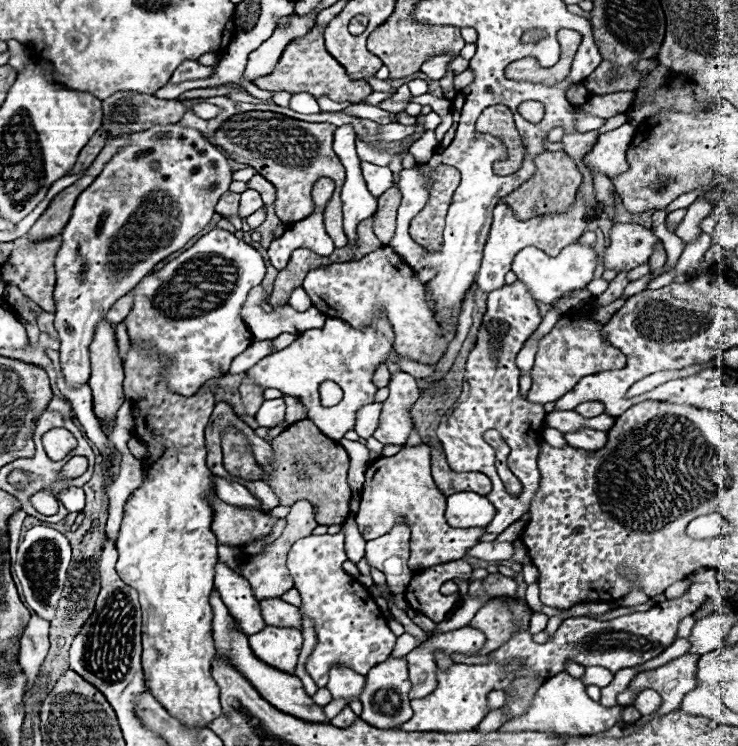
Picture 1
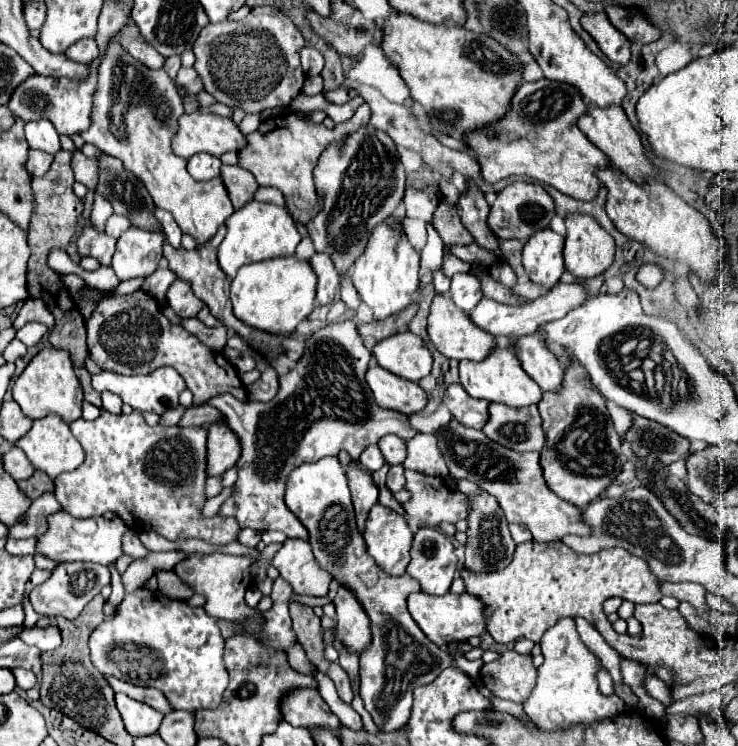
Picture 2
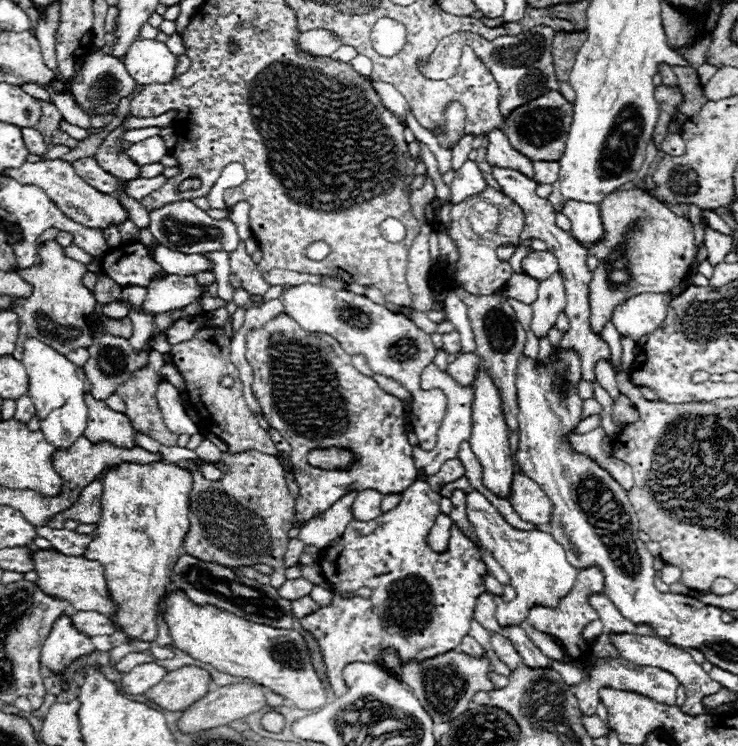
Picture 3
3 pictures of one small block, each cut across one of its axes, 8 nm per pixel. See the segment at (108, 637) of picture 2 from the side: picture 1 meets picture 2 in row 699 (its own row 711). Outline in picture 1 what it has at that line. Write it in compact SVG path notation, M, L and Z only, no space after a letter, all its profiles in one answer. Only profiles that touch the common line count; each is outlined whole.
M130 346L124 362L124 392L132 400L132 416L136 436L148 446L148 456L142 460L144 482L132 492L124 506L124 520L116 542L118 562L116 572L120 578L138 590L142 606L142 672L148 692L178 718L186 728L208 728L220 714L218 686L212 680L212 660L216 654L212 640L212 608L210 590L214 584L216 536L210 532L212 508L206 498L214 496L210 470L206 466L204 428L214 410L214 394L202 388L194 396L180 396L166 390L166 384L158 378L158 372L166 360L152 358L154 352Z

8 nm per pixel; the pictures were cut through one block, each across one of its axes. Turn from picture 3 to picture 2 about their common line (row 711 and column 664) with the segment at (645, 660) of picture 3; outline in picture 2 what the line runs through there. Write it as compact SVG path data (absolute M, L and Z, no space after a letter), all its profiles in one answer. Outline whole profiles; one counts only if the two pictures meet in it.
M656 676L646 680L646 690L650 696L660 700L666 708L670 708L674 704L674 700L670 700L670 688L666 688L666 684L662 684L662 680L658 680Z

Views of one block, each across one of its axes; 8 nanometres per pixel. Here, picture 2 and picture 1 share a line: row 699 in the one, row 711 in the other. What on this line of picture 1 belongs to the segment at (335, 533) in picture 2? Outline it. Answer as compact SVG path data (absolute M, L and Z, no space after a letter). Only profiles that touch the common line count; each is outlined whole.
M388 658L386 662L370 668L366 674L366 688L362 692L362 720L370 722L370 726L382 726L382 728L394 728L402 722L410 720L412 708L410 708L410 682L408 682L408 662L406 658Z

